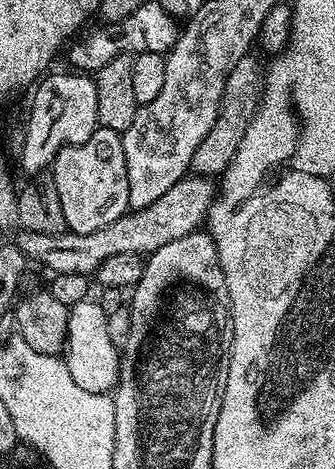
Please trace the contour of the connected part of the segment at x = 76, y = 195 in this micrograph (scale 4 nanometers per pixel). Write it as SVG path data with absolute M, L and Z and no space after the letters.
M96 128L86 143L68 145L58 151L50 176L62 203L64 227L70 233L98 231L129 212L130 179L126 175L126 151L121 134Z

